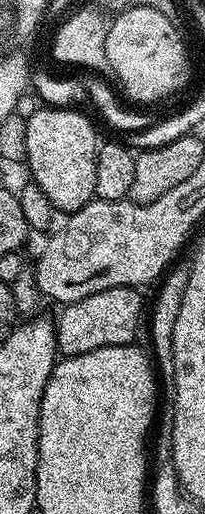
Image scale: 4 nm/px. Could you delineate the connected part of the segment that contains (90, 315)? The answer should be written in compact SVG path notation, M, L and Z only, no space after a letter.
M125 285L88 295L76 303L65 306L62 314L56 317L54 338L58 344L58 353L62 357L84 355L100 347L128 345L135 340L138 333L138 320L142 317L142 297L137 288Z

